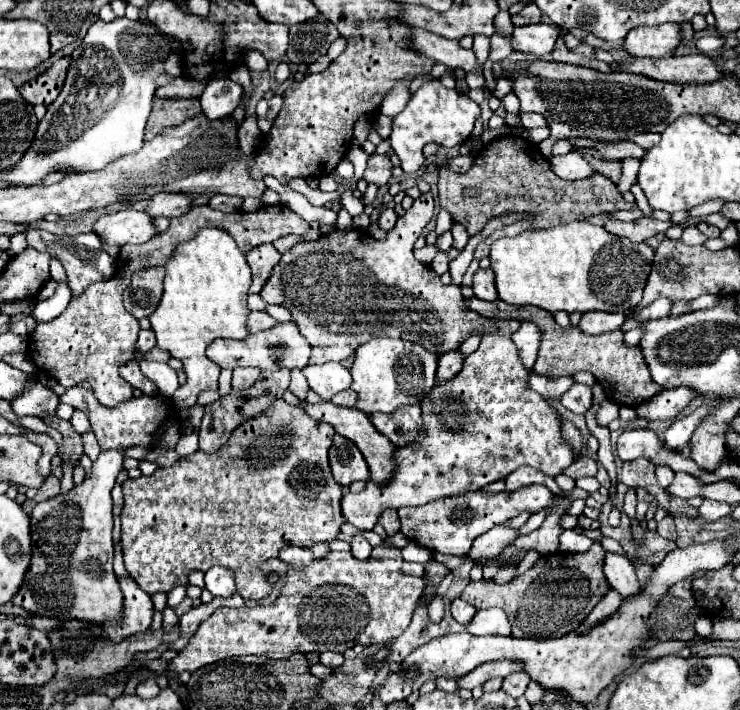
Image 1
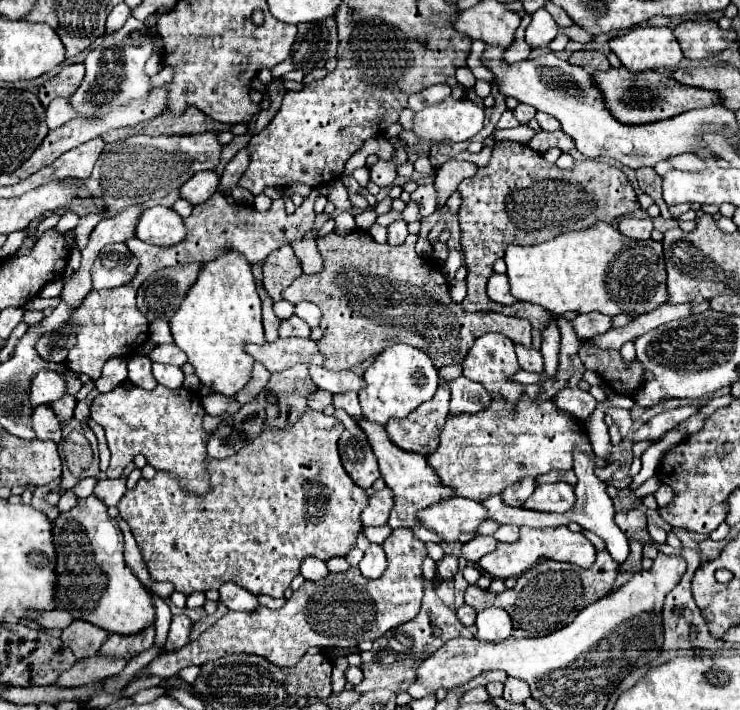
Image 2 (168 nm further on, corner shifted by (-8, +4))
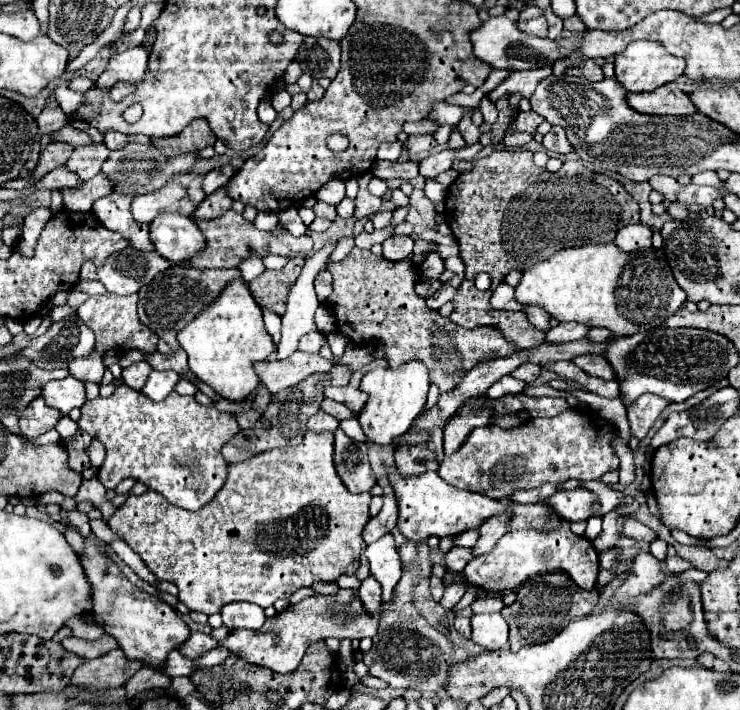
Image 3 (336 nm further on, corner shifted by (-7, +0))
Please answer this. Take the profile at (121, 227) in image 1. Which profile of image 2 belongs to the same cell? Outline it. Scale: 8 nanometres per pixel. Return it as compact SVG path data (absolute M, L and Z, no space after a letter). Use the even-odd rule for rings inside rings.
M165 206L147 208L137 224L137 234L143 242L155 246L175 246L185 240L187 230L183 218Z

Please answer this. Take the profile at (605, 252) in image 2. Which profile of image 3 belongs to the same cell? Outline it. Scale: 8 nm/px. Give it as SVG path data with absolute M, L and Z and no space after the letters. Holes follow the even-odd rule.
M614 242L584 244L574 248L562 248L548 260L534 264L522 272L520 284L516 286L516 300L522 306L540 306L552 318L560 322L582 322L590 326L610 328L616 336L632 336L636 332L658 326L664 318L672 316L686 300L686 294L678 288L666 258L656 248L640 252L622 252Z

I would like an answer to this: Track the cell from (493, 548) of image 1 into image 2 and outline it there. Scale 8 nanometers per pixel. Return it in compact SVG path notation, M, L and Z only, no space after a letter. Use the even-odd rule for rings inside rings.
M475 536L467 544L461 546L461 556L469 562L479 562L481 556L491 552L497 546L497 540L491 536Z

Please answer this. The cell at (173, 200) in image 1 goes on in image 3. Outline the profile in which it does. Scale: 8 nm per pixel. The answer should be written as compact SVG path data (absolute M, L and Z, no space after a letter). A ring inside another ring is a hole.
M220 166L220 168L214 168L214 170L206 172L204 180L202 180L204 194L210 196L212 192L216 192L220 186L224 186L234 176L234 172L236 172L236 168L232 168L232 166Z

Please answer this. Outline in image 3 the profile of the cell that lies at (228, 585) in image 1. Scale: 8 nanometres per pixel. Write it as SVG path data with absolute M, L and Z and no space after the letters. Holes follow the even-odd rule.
M232 602L232 604L226 604L220 610L220 614L224 618L224 626L228 626L230 630L234 630L234 628L258 630L266 622L264 610L260 606L256 606L256 604L250 604L250 602Z

